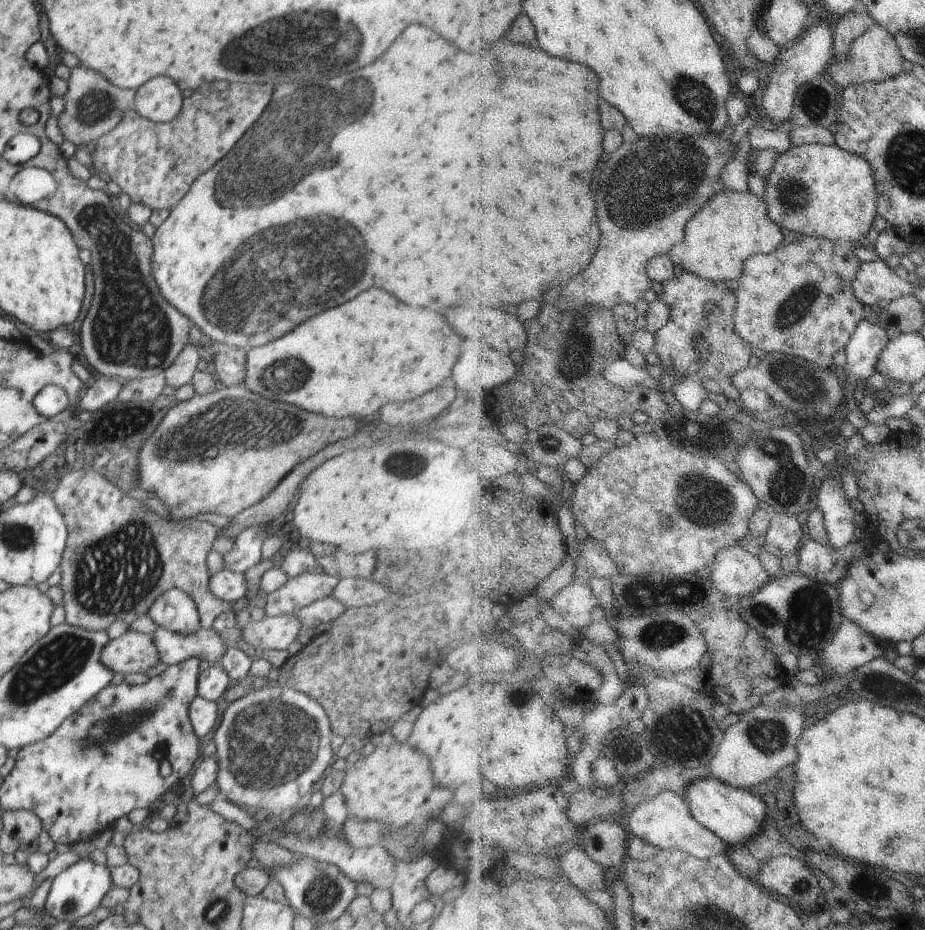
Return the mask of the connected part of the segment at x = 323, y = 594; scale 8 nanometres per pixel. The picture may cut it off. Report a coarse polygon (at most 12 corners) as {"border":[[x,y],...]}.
{"border":[[306,571],[267,595],[268,617],[332,596],[340,578]]}

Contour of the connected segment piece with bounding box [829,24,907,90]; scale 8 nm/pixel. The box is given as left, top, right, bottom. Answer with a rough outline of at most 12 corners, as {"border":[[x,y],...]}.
{"border":[[875,24],[846,62],[829,69],[839,89],[904,74],[895,36]]}

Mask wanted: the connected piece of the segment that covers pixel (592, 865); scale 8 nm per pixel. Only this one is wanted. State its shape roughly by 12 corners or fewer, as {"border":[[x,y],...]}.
{"border":[[581,845],[561,872],[584,890],[606,890],[606,868]]}

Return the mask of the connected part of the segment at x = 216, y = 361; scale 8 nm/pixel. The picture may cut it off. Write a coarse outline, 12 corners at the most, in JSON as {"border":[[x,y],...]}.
{"border":[[229,346],[211,369],[228,385],[243,383],[245,350]]}

